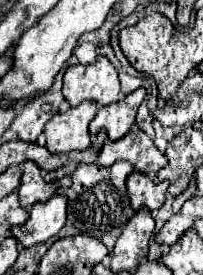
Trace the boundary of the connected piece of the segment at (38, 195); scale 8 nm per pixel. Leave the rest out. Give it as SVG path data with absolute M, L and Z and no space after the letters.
M25 161L23 163L23 177L21 177L21 185L19 185L17 193L21 199L21 207L31 209L31 205L35 205L37 201L47 201L49 197L53 197L55 185L47 183L43 179L41 169L33 161Z

